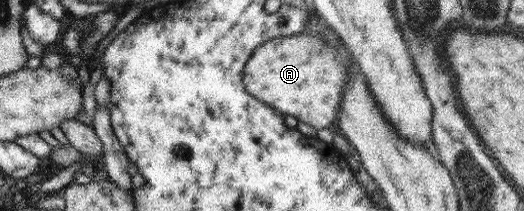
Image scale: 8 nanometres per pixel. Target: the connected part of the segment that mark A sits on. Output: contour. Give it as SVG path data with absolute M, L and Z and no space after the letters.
M305 32L276 37L259 44L242 71L242 84L248 94L283 112L298 122L318 130L335 122L343 92L349 81L352 55L339 40L329 44L325 38Z

